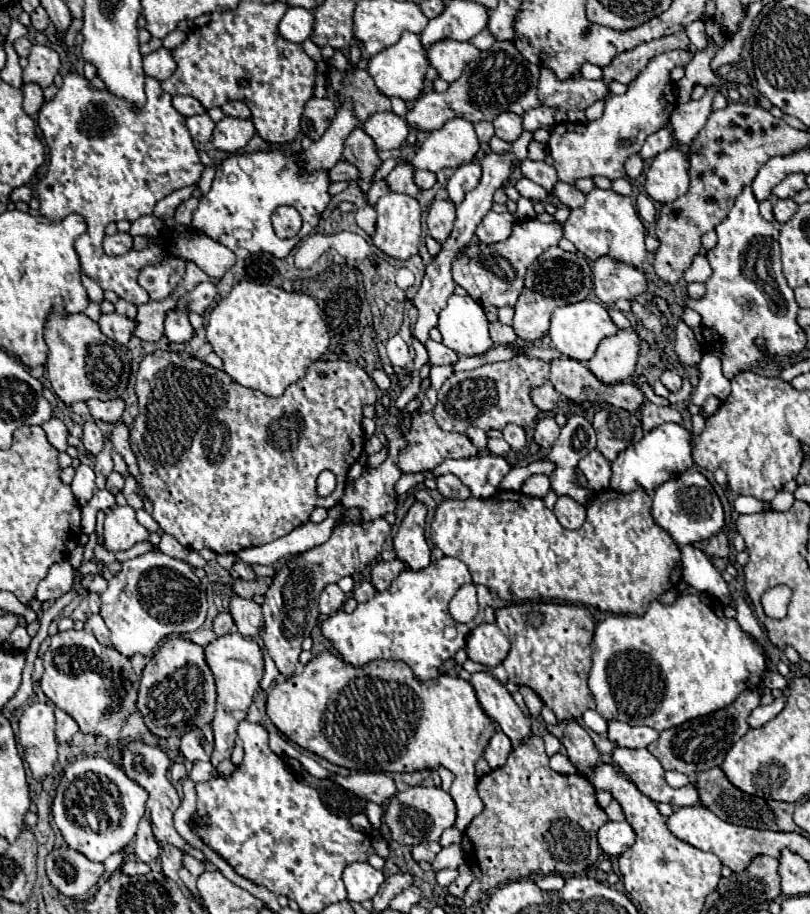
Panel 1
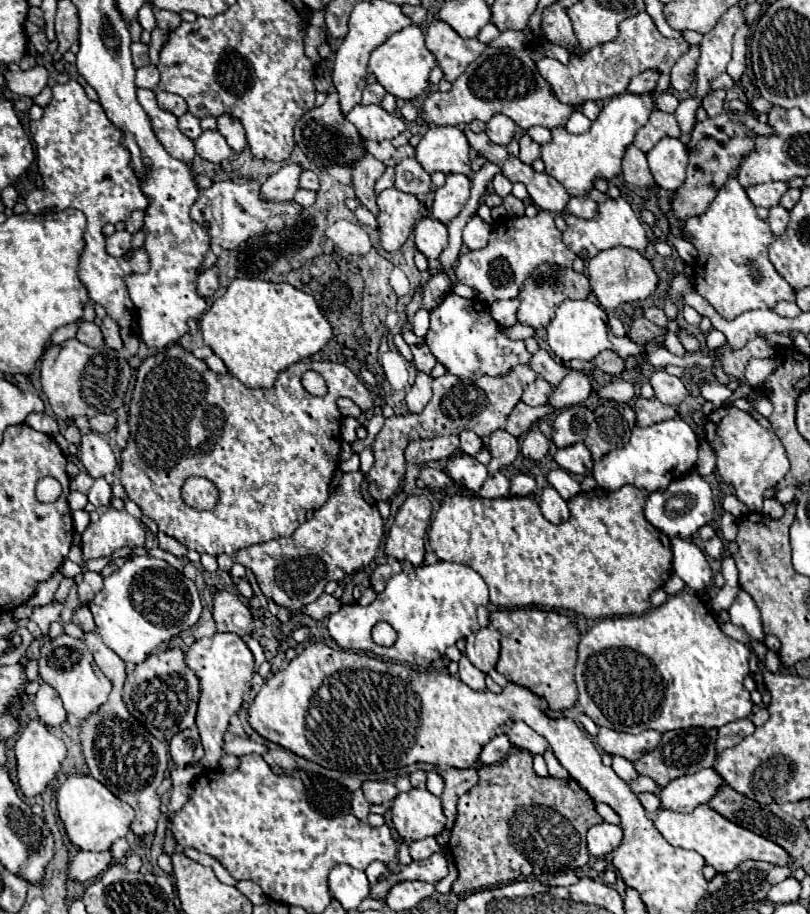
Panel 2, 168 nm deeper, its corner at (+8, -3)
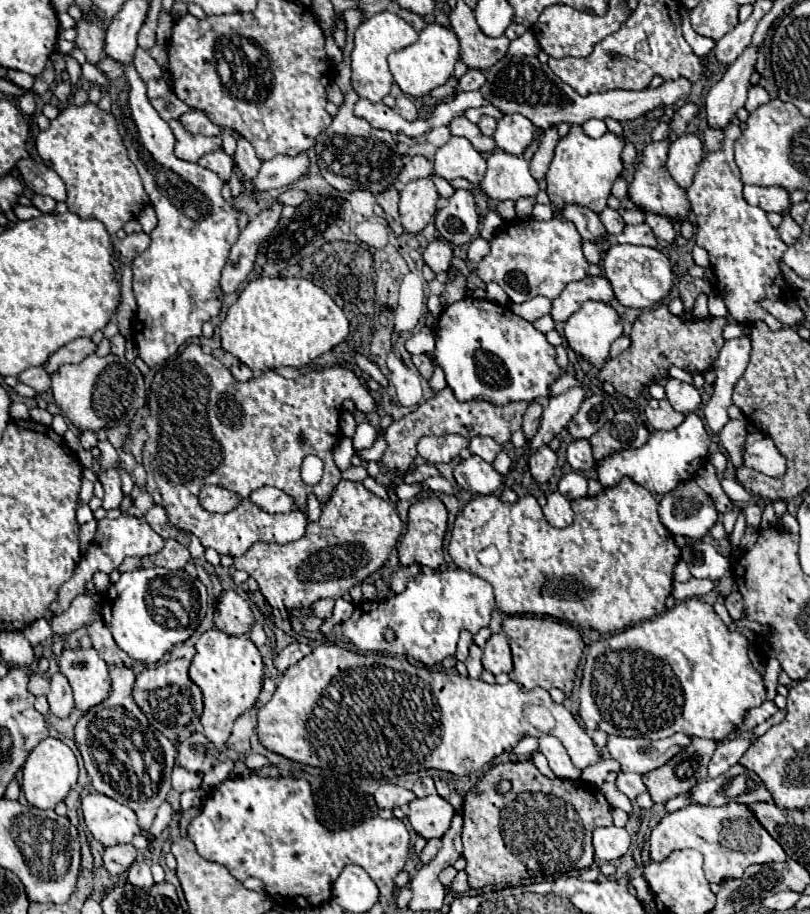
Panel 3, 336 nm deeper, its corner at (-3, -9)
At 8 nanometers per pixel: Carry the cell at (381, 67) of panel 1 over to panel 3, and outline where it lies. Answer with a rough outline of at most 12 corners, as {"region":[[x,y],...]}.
{"region":[[429,24],[389,56],[405,96],[443,86],[459,60],[451,28]]}

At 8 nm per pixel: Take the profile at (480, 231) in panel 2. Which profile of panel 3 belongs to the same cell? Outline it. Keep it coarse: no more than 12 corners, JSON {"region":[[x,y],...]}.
{"region":[[481,236],[471,242],[467,258],[479,262],[489,254],[491,242]]}

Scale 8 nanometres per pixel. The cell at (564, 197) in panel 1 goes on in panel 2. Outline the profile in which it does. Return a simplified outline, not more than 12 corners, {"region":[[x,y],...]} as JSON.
{"region":[[574,196],[568,212],[586,220],[596,218],[598,204],[586,196]]}

